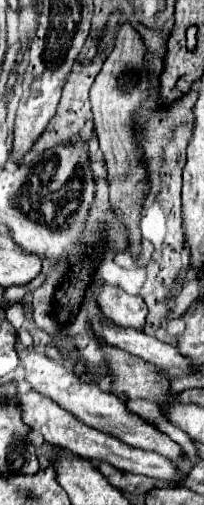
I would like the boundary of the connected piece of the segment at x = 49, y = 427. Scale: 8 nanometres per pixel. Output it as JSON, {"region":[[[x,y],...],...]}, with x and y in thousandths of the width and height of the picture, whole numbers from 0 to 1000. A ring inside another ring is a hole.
{"region":[[[147,772],[127,780],[98,780],[98,804],[108,804],[108,828],[118,828],[118,836],[157,851],[186,851],[216,863],[216,871],[245,875],[245,879],[333,887],[363,899],[412,903],[412,907],[520,911],[520,915],[539,915],[549,923],[569,923],[569,927],[588,927],[608,935],[706,939],[706,943],[775,947],[775,950],[804,950],[804,954],[882,954],[882,958],[902,958],[902,950],[912,950],[912,943],[882,943],[882,931],[853,923],[843,911],[824,911],[824,907],[804,907],[804,903],[784,903],[765,895],[716,895],[716,891],[647,887],[647,883],[588,875],[559,863],[500,859],[490,851],[461,851],[461,848],[422,844],[382,828],[363,828],[333,812],[294,808],[275,796],[255,796],[245,788],[225,788],[225,784],[206,784],[206,780],[167,776],[167,772]]]}

